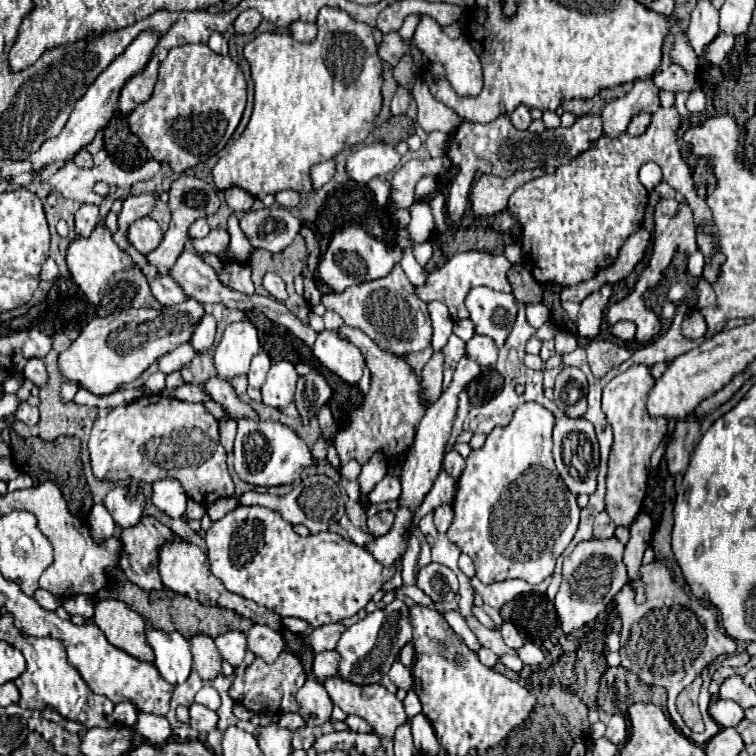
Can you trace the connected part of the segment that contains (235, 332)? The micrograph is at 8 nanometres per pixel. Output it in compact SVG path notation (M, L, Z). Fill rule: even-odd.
M233 322L225 328L221 342L215 348L217 376L233 380L235 376L249 372L251 358L259 352L257 330L251 322Z

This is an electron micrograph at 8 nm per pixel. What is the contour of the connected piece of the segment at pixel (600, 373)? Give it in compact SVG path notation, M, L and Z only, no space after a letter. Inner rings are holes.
M591 340L587 346L587 358L589 366L595 378L603 378L611 368L623 364L629 358L629 350L615 344L615 342L601 342L601 340Z

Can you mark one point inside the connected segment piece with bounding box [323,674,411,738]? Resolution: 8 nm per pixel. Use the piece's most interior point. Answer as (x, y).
(373, 702)

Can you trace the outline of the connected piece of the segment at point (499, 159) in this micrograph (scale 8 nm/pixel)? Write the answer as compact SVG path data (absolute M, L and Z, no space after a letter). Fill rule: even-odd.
M599 114L579 116L573 126L569 126L569 128L559 126L555 130L545 130L543 134L533 134L529 130L523 130L523 132L517 130L511 124L509 116L499 116L489 124L463 122L451 136L449 148L447 148L447 158L458 170L457 178L453 180L453 184L449 188L449 198L447 198L449 218L453 222L457 222L463 216L463 210L467 206L467 198L469 198L473 184L473 176L475 176L473 170L507 178L507 176L515 174L517 170L541 168L541 166L557 168L561 164L567 164L581 152L585 152L591 146L591 142L595 142L601 134L603 134L603 130L601 130Z

